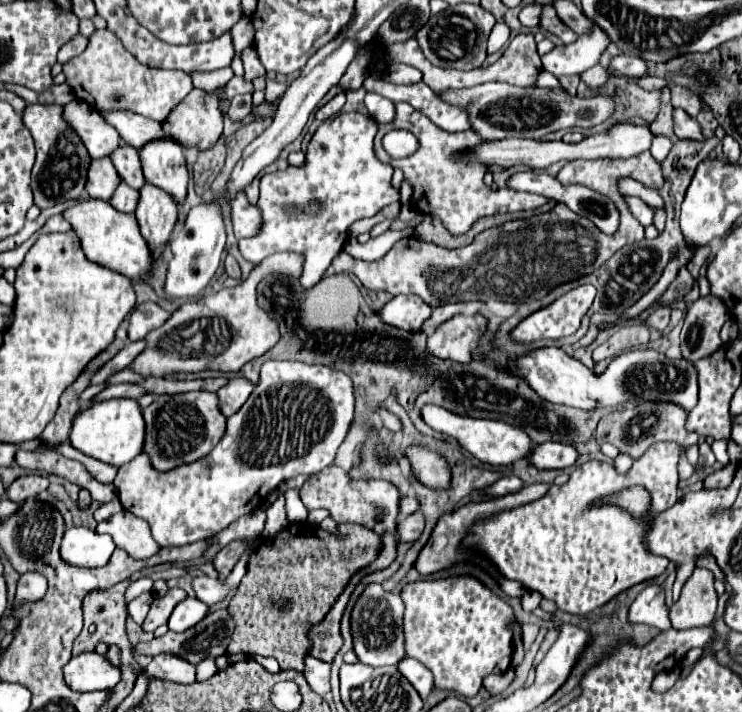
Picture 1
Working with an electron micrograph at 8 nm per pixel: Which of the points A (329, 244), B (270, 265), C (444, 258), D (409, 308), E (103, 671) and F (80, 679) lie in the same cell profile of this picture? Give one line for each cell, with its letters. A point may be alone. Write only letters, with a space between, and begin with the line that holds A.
A
B
C
D
E F

